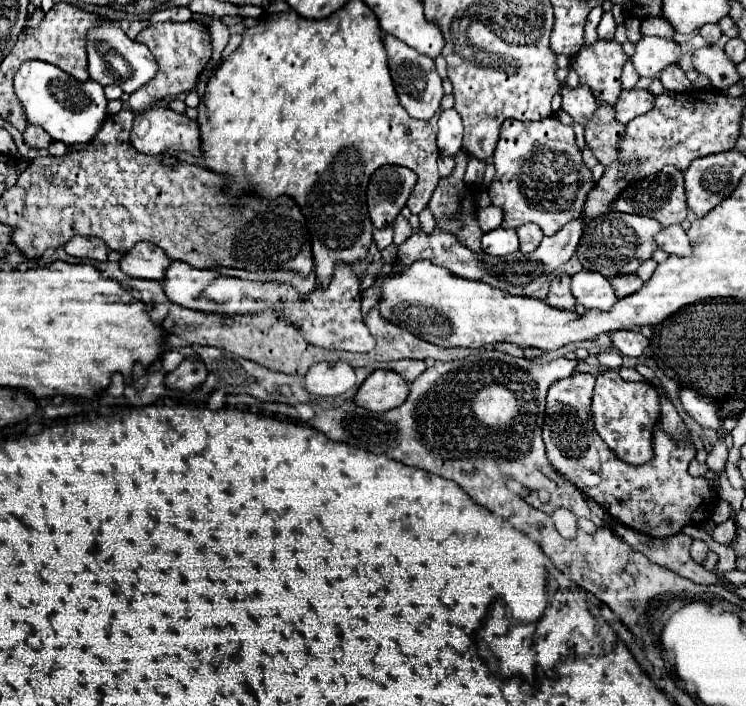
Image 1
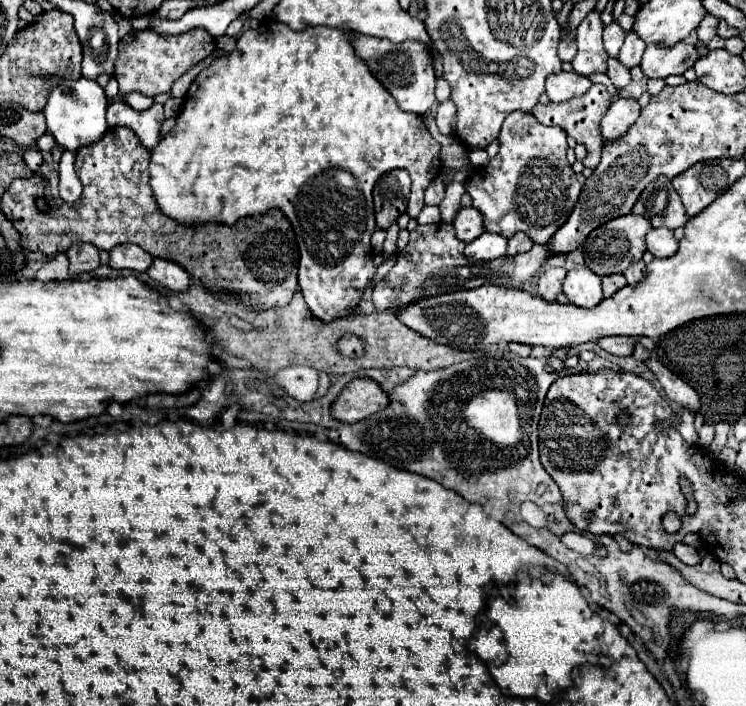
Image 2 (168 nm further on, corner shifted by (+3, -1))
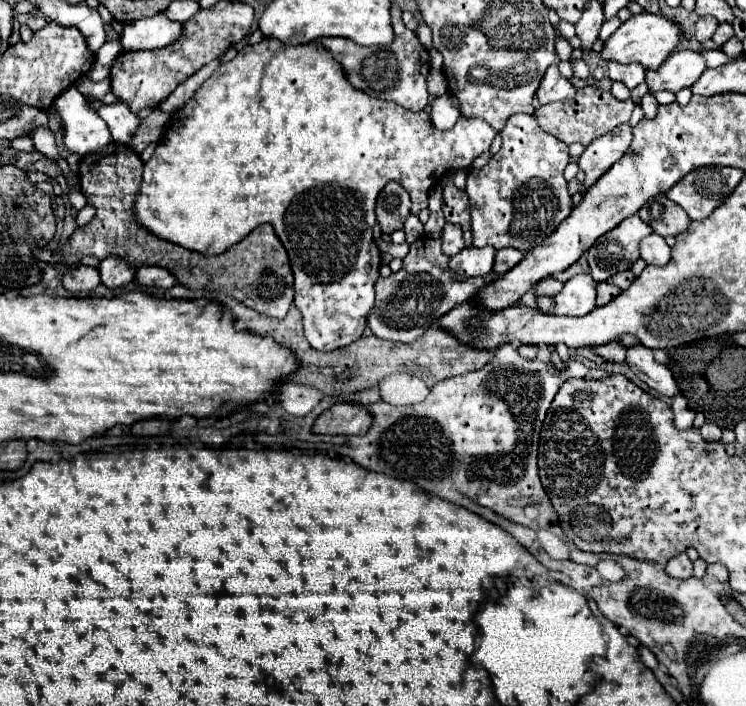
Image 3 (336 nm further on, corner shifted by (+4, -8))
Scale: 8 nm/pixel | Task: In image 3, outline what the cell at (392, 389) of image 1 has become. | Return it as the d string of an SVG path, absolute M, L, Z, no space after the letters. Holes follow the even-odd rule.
M336 403L316 419L312 431L322 435L362 435L372 421L370 411L360 403Z

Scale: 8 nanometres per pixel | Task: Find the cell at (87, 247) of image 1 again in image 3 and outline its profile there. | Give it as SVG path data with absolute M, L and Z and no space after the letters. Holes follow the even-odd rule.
M86 265L72 267L70 271L64 273L64 279L62 279L62 285L72 293L88 293L96 289L98 283L100 283L98 269L86 267Z

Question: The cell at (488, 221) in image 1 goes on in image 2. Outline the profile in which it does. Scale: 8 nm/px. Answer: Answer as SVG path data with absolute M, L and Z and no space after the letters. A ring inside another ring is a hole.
M461 208L453 220L453 226L455 226L455 236L463 242L471 242L485 232L483 216L475 208Z

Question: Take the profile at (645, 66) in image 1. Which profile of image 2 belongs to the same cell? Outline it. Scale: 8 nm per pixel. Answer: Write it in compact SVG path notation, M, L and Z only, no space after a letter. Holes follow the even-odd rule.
M679 42L671 48L649 44L641 60L641 70L647 78L665 80L671 74L683 74L687 68L693 68L697 60L699 60L699 54L691 44Z

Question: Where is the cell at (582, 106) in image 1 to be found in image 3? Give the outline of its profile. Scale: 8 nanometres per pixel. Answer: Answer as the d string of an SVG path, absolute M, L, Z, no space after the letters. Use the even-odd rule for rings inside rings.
M554 65L554 69L548 69L546 71L546 77L542 79L542 85L536 93L538 101L540 103L552 103L552 101L570 101L576 97L576 87L564 79L560 73L558 73L558 67Z

